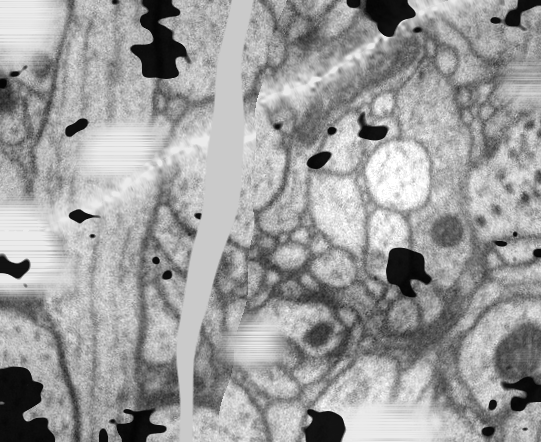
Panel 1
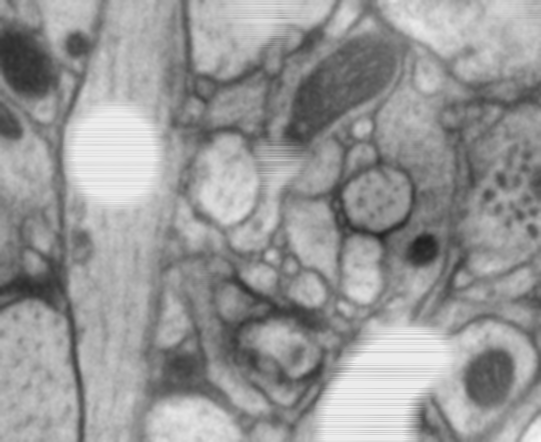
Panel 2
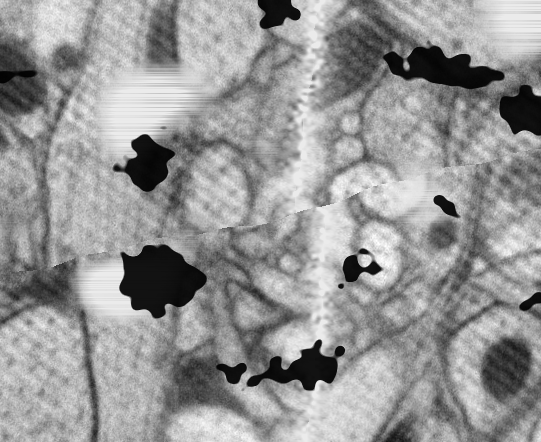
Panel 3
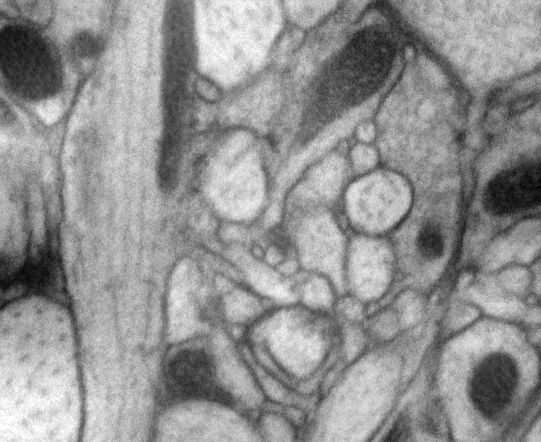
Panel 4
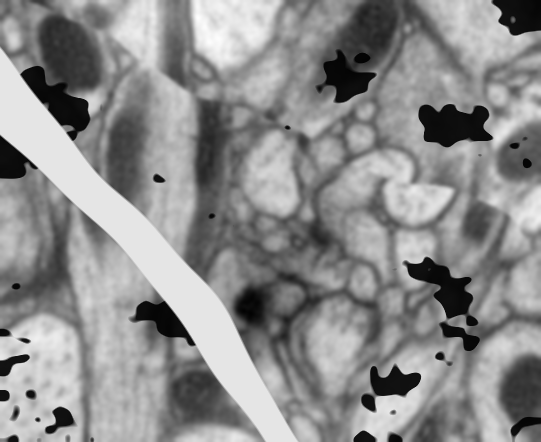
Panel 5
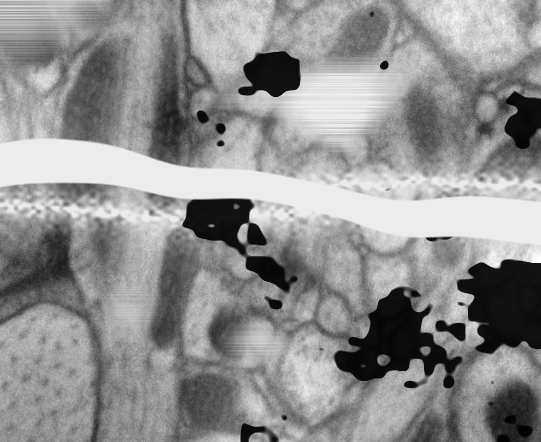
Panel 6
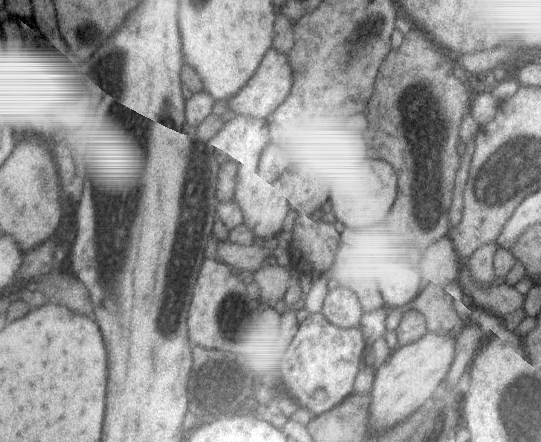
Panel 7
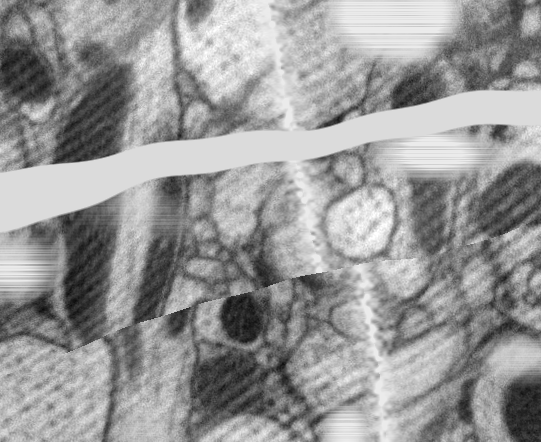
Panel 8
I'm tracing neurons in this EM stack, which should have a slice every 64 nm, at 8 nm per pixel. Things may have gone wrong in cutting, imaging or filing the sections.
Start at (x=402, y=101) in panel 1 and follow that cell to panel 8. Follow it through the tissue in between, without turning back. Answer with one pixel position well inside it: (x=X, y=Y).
(x=415, y=99)

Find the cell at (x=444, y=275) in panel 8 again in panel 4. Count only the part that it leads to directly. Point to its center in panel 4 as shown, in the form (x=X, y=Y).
(x=410, y=306)

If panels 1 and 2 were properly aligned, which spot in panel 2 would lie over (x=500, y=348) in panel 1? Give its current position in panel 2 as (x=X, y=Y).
(x=467, y=369)

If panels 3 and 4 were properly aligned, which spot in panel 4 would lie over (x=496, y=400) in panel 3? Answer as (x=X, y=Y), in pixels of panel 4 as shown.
(x=481, y=414)

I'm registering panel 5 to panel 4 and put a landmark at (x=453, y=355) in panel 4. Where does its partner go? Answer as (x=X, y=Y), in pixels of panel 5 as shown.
(x=482, y=356)

